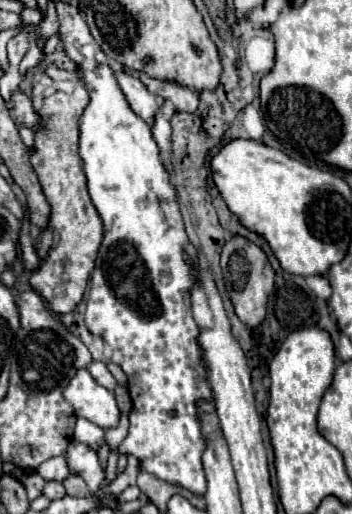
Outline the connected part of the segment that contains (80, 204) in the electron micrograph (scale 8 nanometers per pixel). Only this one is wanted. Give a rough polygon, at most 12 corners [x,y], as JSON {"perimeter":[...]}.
{"perimeter":[[84,86],[54,92],[30,152],[52,206],[30,284],[82,300],[104,234],[78,154]]}

